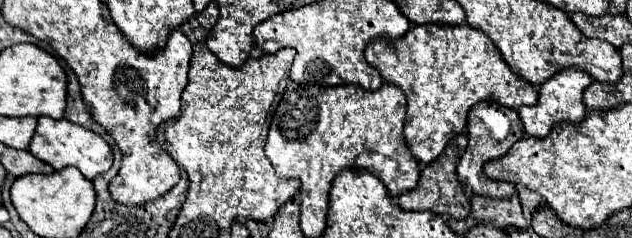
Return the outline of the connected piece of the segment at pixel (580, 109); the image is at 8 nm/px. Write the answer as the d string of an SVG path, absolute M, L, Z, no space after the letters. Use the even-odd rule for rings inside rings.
M568 67L568 71L558 71L552 79L542 83L538 103L518 109L518 115L524 123L524 133L532 135L532 137L546 137L554 123L560 123L560 121L578 123L578 121L582 121L586 115L584 89L590 83L592 83L592 77L586 71L580 71L578 67Z

